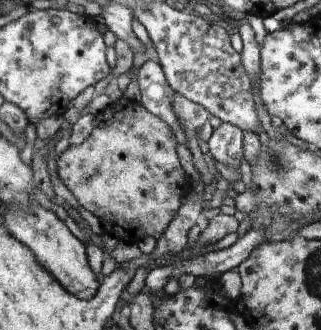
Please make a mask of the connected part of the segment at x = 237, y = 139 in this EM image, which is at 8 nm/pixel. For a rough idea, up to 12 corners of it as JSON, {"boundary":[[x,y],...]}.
{"boundary":[[230,123],[207,141],[214,160],[239,171],[243,130]]}

